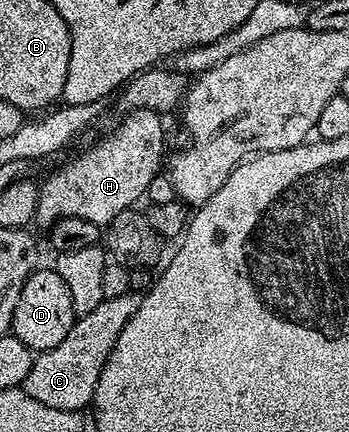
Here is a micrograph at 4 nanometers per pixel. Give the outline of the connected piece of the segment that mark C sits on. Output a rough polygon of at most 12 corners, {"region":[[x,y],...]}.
{"region":[[130,289],[76,316],[34,354],[23,389],[66,413],[90,406],[119,333],[139,309]]}

